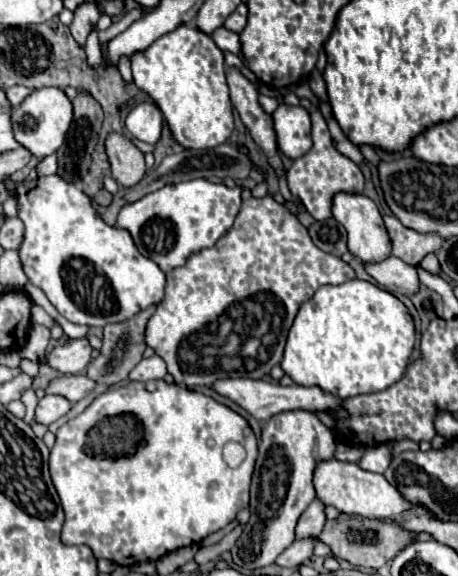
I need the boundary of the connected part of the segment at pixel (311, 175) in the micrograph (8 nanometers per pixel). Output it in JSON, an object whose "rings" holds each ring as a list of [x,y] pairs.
{"rings":[[[318,110],[312,112],[312,140],[314,140],[312,150],[294,160],[294,164],[290,166],[286,178],[288,178],[288,186],[290,186],[292,194],[298,196],[304,202],[306,210],[316,220],[328,220],[330,218],[332,194],[336,194],[340,190],[344,190],[344,192],[362,192],[364,176],[362,176],[360,168],[350,158],[342,156],[334,148],[330,132],[328,132],[326,122],[324,122],[324,116]]]}

